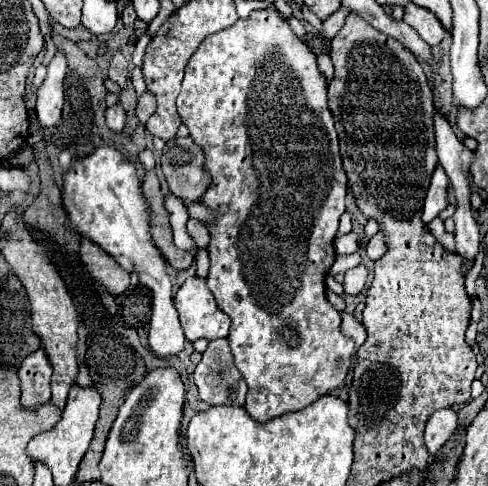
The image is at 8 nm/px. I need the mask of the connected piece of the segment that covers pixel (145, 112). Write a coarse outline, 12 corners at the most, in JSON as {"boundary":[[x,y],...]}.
{"boundary":[[145,92],[137,100],[137,118],[147,122],[155,112],[155,96]]}

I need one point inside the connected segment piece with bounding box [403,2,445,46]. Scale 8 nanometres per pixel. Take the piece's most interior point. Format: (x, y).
(428, 27)

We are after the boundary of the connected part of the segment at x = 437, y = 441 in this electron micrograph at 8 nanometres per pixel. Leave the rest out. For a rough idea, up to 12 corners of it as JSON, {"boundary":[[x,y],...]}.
{"boundary":[[451,408],[437,410],[425,428],[429,454],[445,446],[457,428]]}

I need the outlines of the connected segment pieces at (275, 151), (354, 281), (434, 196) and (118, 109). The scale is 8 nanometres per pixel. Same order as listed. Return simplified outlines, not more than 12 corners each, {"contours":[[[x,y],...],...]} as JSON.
{"contours":[[[277,10],[207,36],[177,110],[207,284],[257,422],[341,386],[327,82]],[[365,264],[351,268],[343,282],[345,294],[359,294],[367,282]],[[437,166],[423,206],[429,224],[447,206],[447,174]],[[121,104],[105,112],[107,126],[121,132],[125,126],[125,110]]]}

